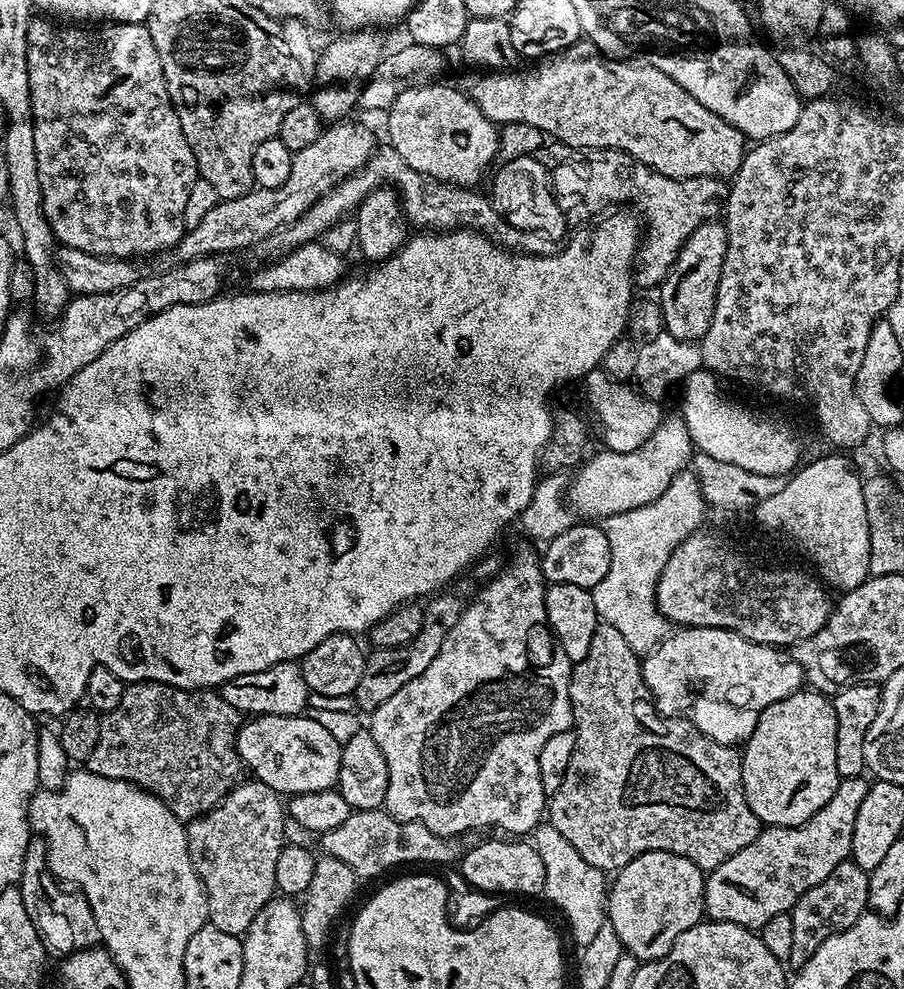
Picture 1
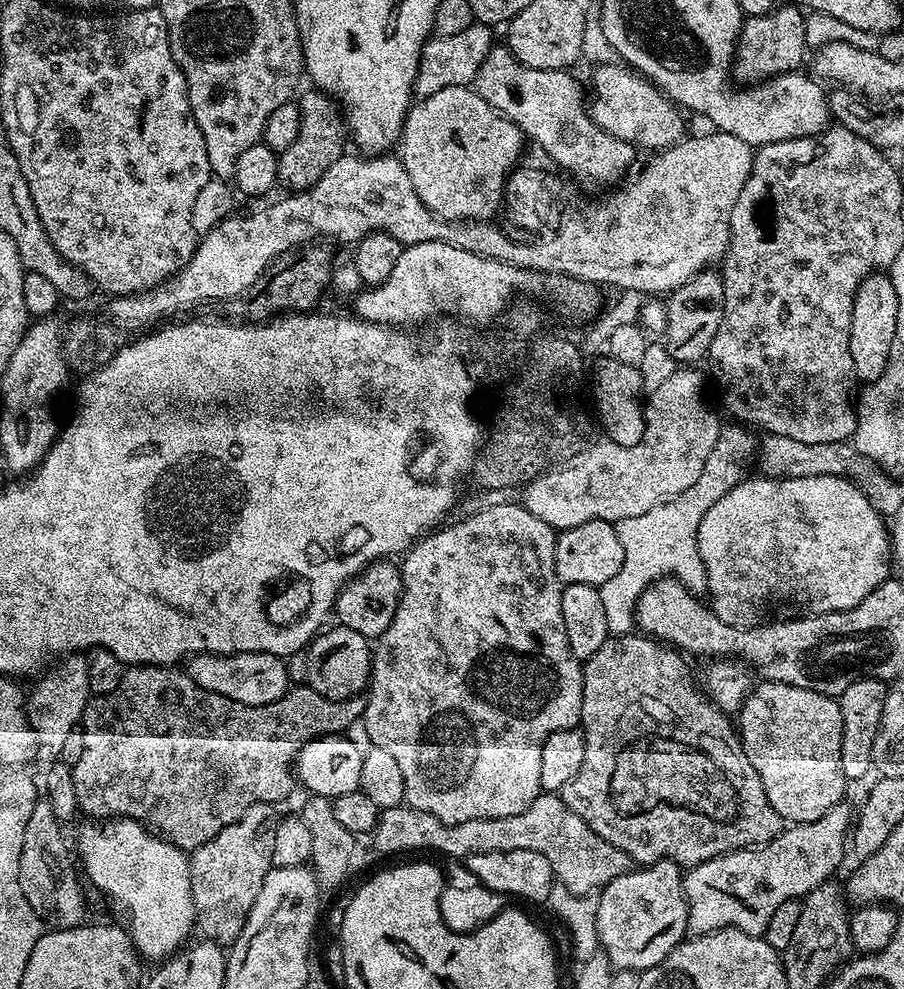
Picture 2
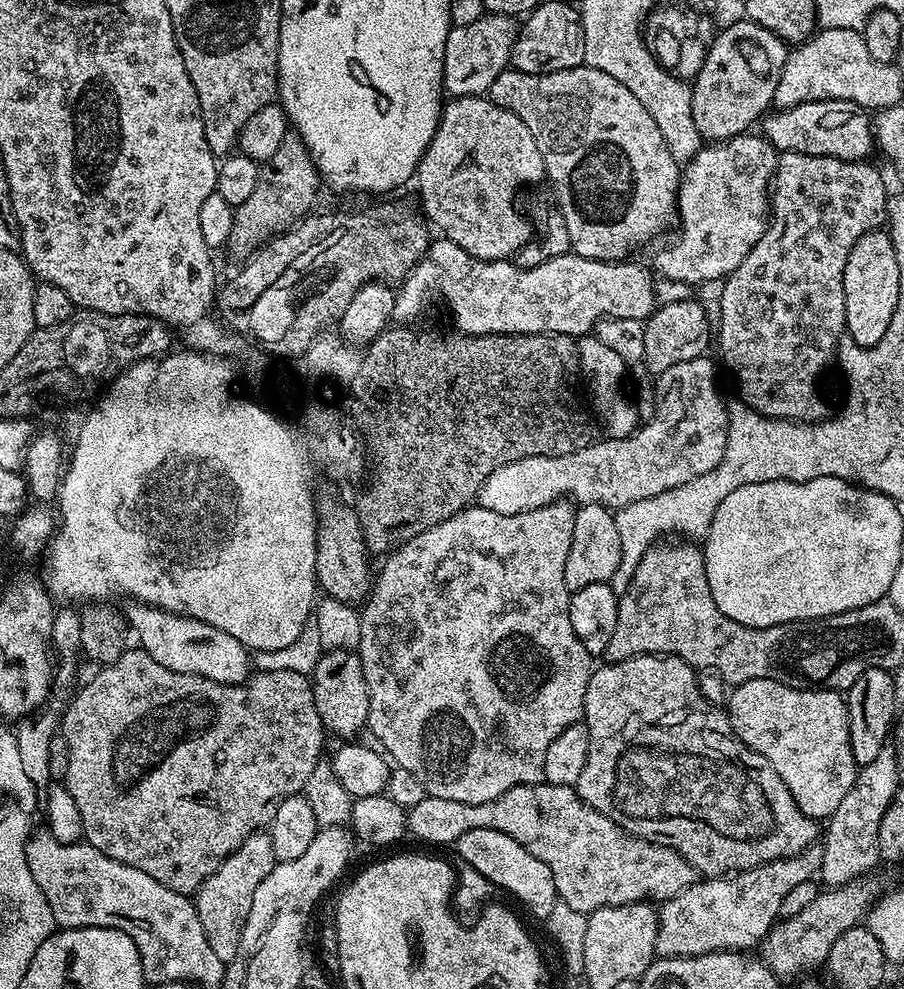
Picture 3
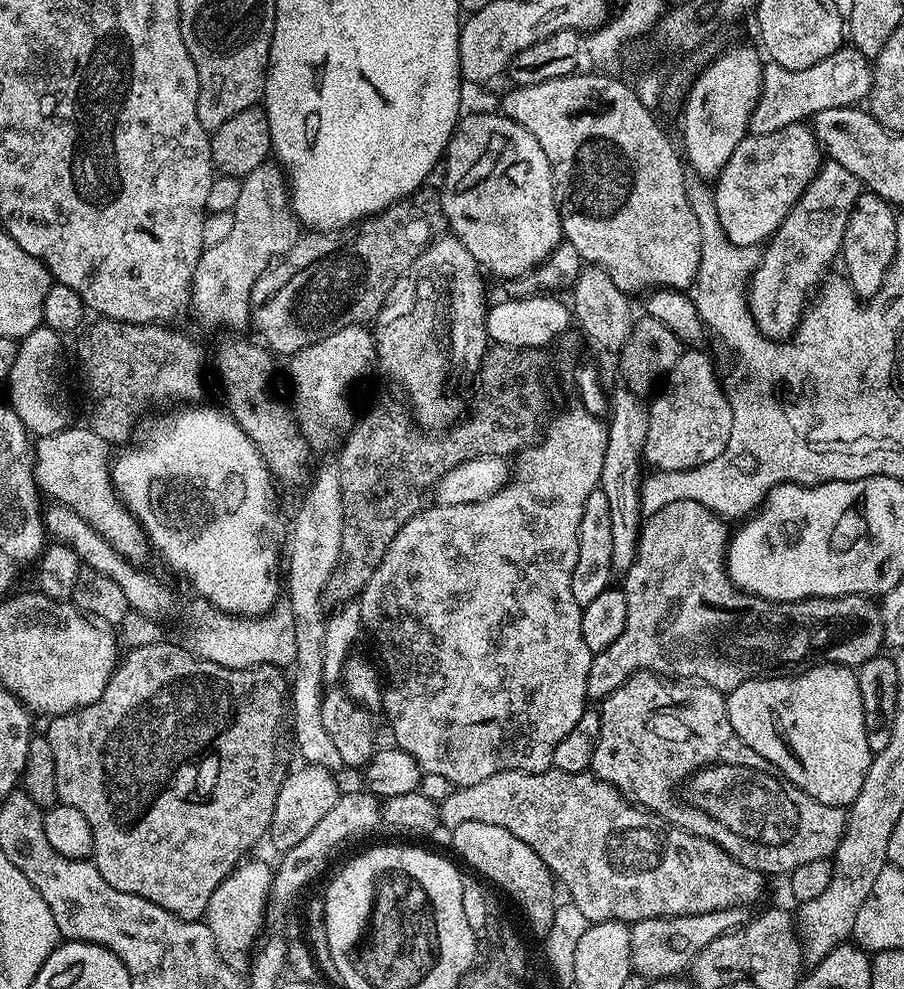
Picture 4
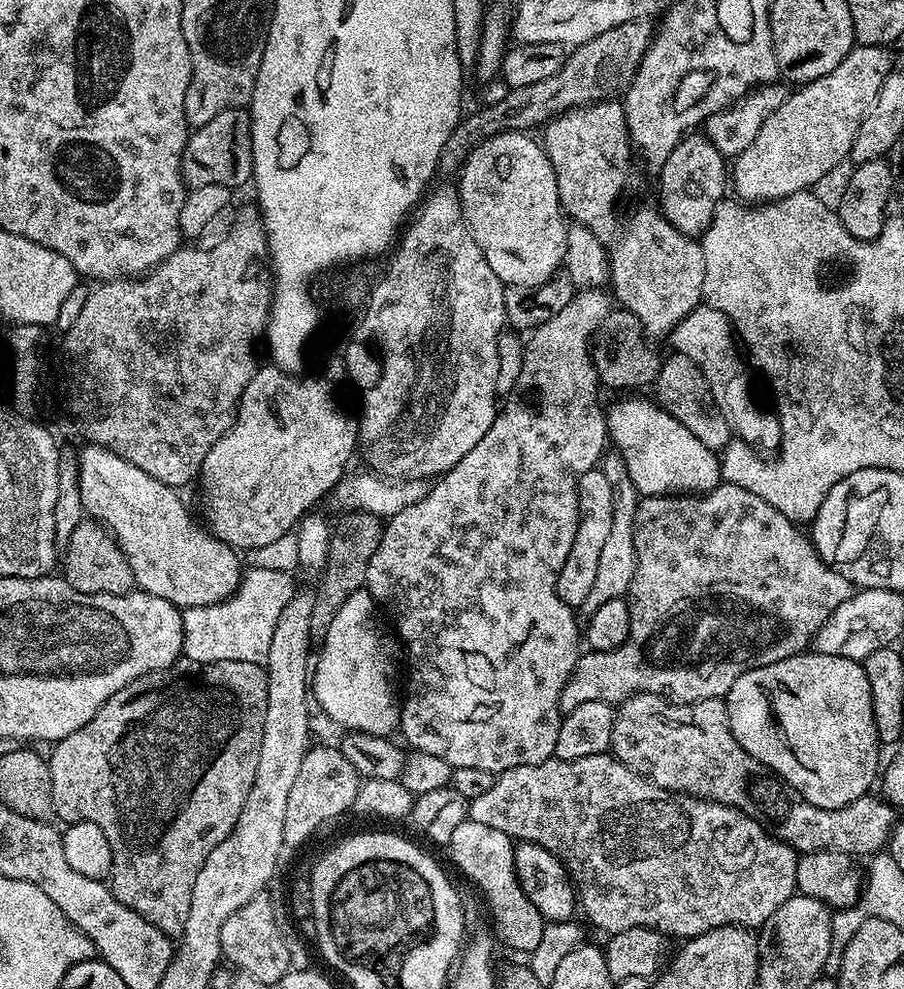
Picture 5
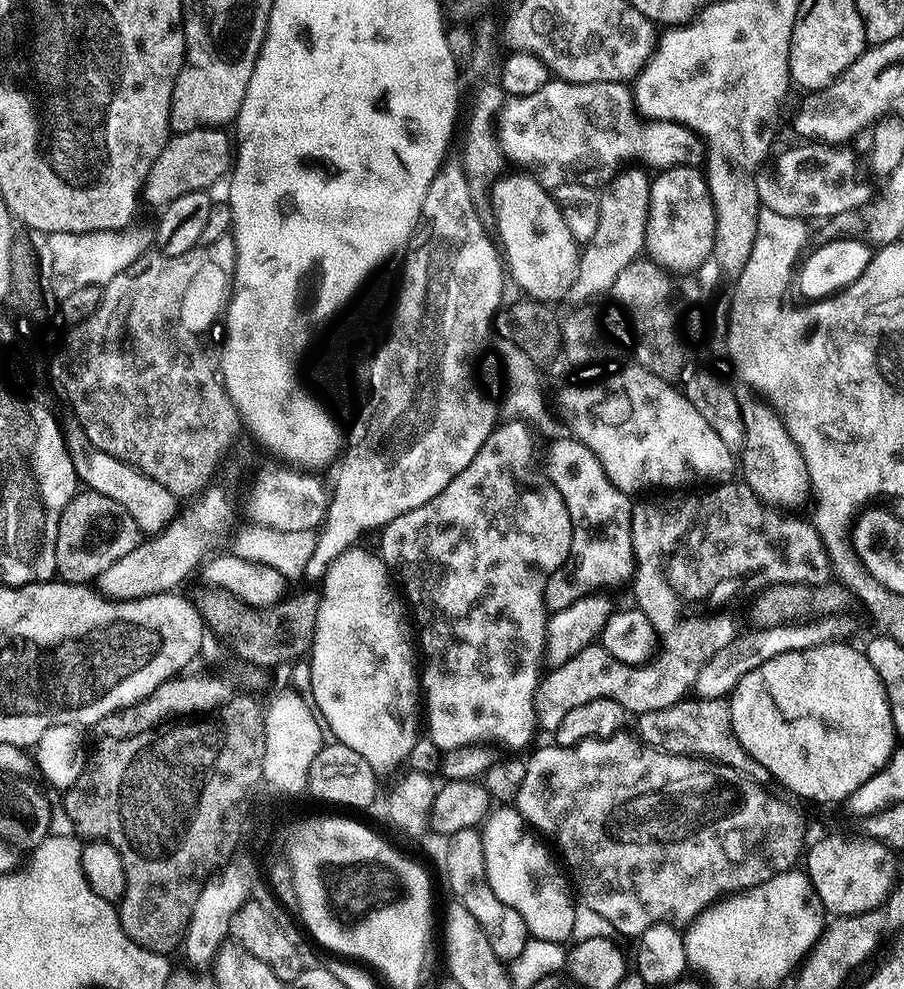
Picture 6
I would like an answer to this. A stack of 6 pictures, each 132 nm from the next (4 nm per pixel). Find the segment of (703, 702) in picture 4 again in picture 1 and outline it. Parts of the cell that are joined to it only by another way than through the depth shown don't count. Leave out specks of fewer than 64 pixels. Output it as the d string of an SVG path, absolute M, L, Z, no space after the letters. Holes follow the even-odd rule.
M601 622L596 628L594 642L590 642L590 651L587 652L586 658L582 658L582 662L572 666L570 706L576 733L574 754L570 757L570 766L566 766L566 778L562 778L562 786L558 786L558 790L551 793L547 801L547 823L552 824L554 830L558 830L558 834L562 834L562 838L566 838L566 842L570 842L570 846L574 846L574 850L578 850L578 854L582 854L582 858L590 862L590 866L601 868L606 874L619 872L629 861L647 852L678 854L690 858L690 862L694 862L699 868L705 870L717 868L722 862L726 862L726 858L738 854L742 846L750 846L750 842L754 842L754 838L758 838L762 830L760 820L754 814L754 810L750 810L744 797L741 753L733 745L720 745L708 738L706 734L700 733L691 719L665 718L659 715L652 701L652 695L644 684L641 661L638 653L630 647L626 638L622 638L622 634L618 634L618 630L614 630L614 626Z

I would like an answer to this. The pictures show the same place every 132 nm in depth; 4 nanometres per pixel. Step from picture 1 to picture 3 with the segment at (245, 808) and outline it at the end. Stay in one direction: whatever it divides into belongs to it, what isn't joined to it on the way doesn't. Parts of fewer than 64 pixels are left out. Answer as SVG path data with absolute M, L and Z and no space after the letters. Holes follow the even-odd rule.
M267 831L252 832L195 892L194 903L202 930L206 930L206 942L210 942L214 954L222 958L225 966L238 954L242 930L246 926L246 918L250 918L250 905L254 903L254 890L262 886L262 878L274 870L277 862Z

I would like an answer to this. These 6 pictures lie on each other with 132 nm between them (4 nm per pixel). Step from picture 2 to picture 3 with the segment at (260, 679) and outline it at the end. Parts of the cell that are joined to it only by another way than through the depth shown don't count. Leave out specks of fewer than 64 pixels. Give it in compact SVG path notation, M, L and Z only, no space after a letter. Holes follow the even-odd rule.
M129 603L126 619L131 631L154 662L166 666L166 670L178 670L178 674L198 674L223 684L243 684L250 675L250 652L238 638L218 630L193 616L181 616L179 612L168 612L155 608L153 604Z

